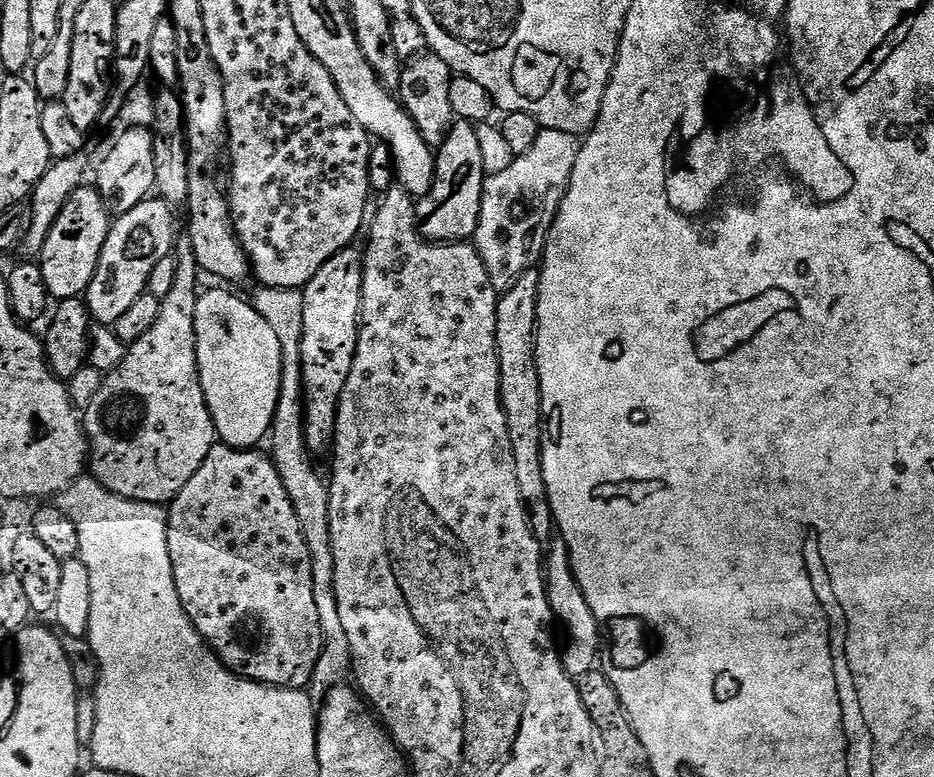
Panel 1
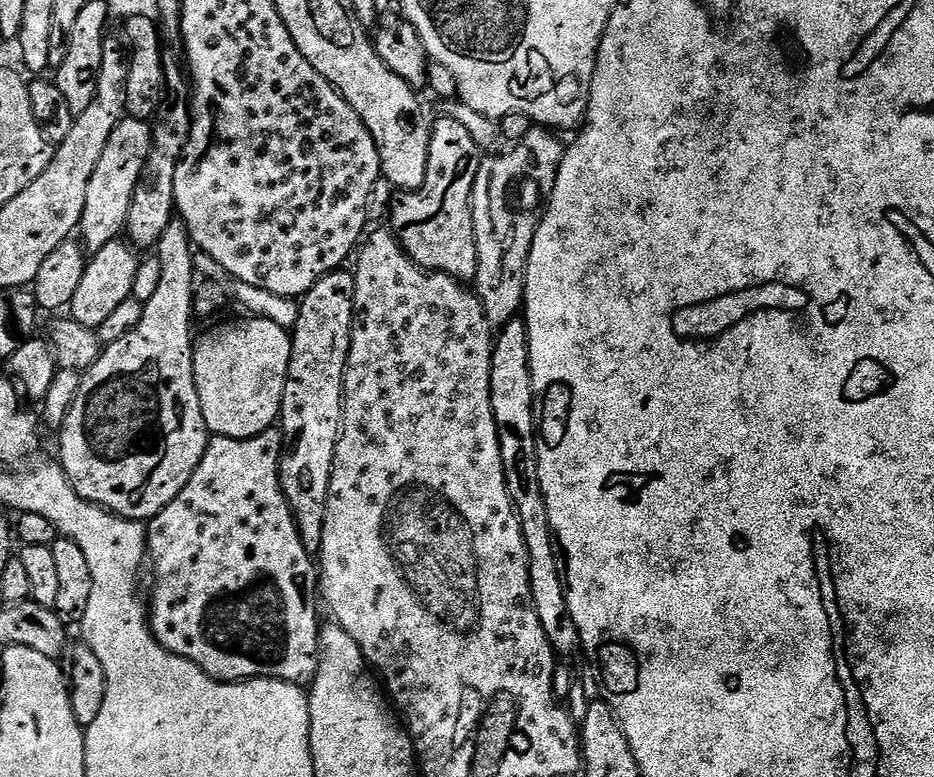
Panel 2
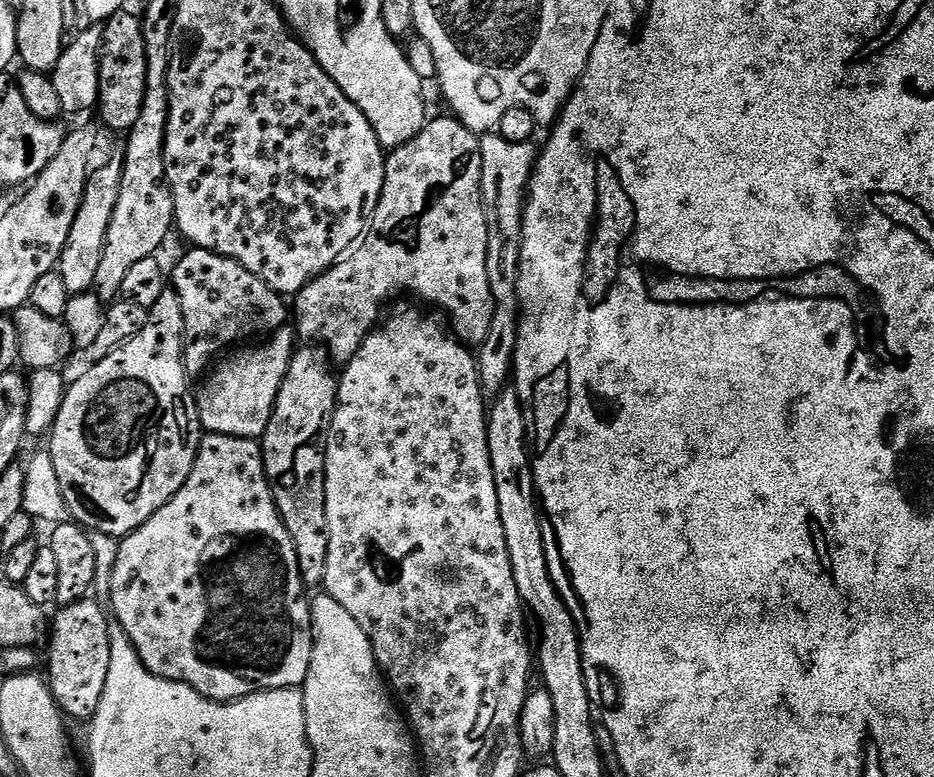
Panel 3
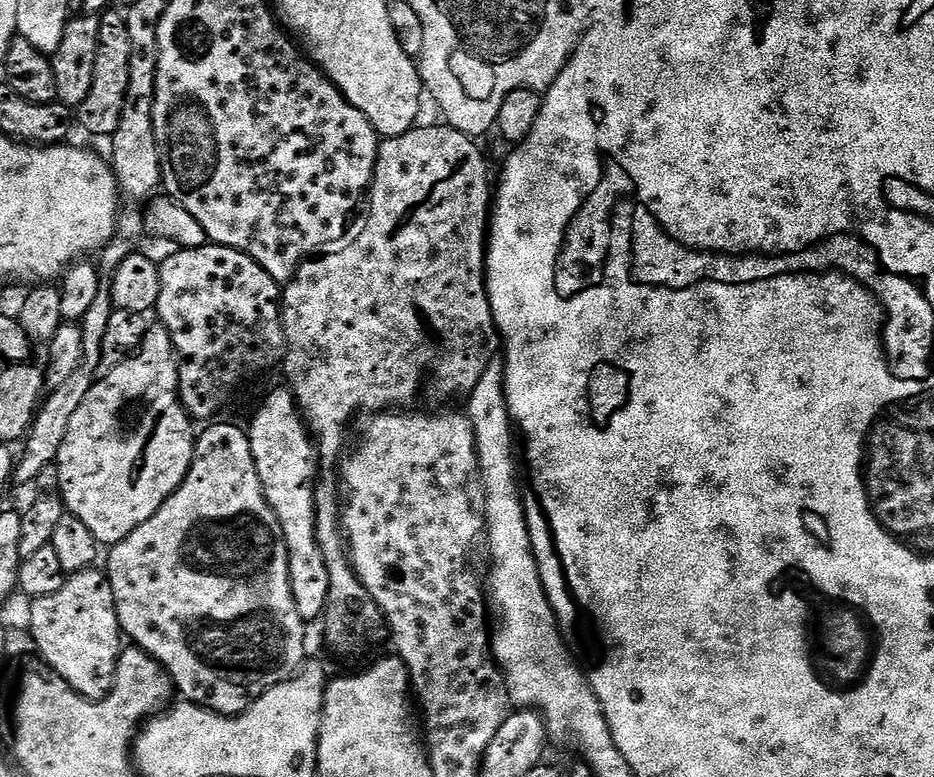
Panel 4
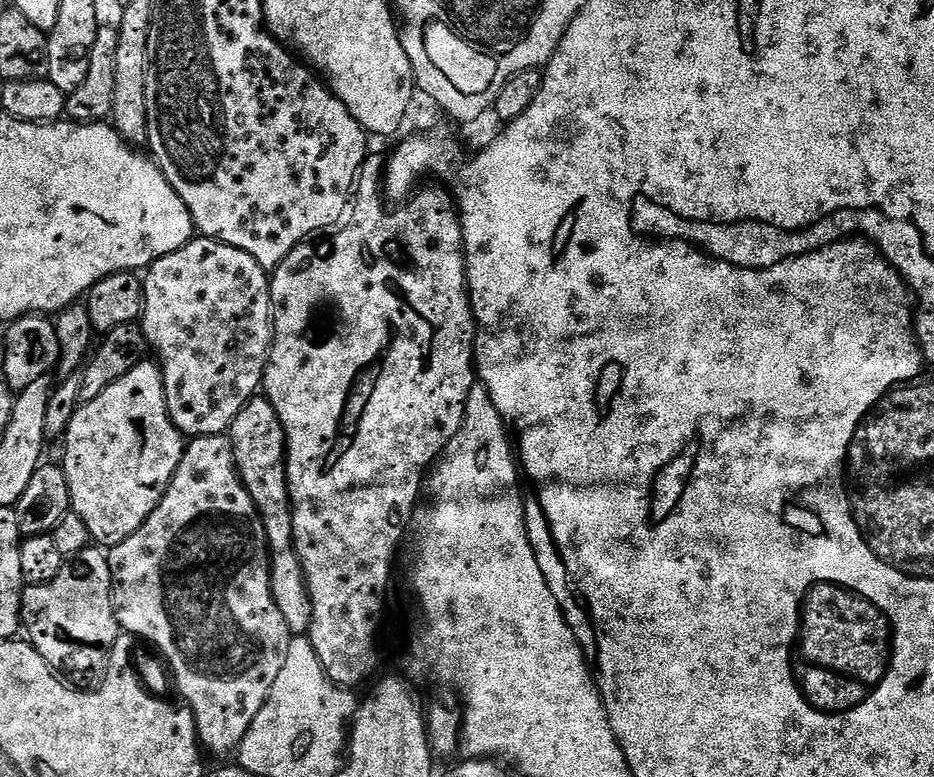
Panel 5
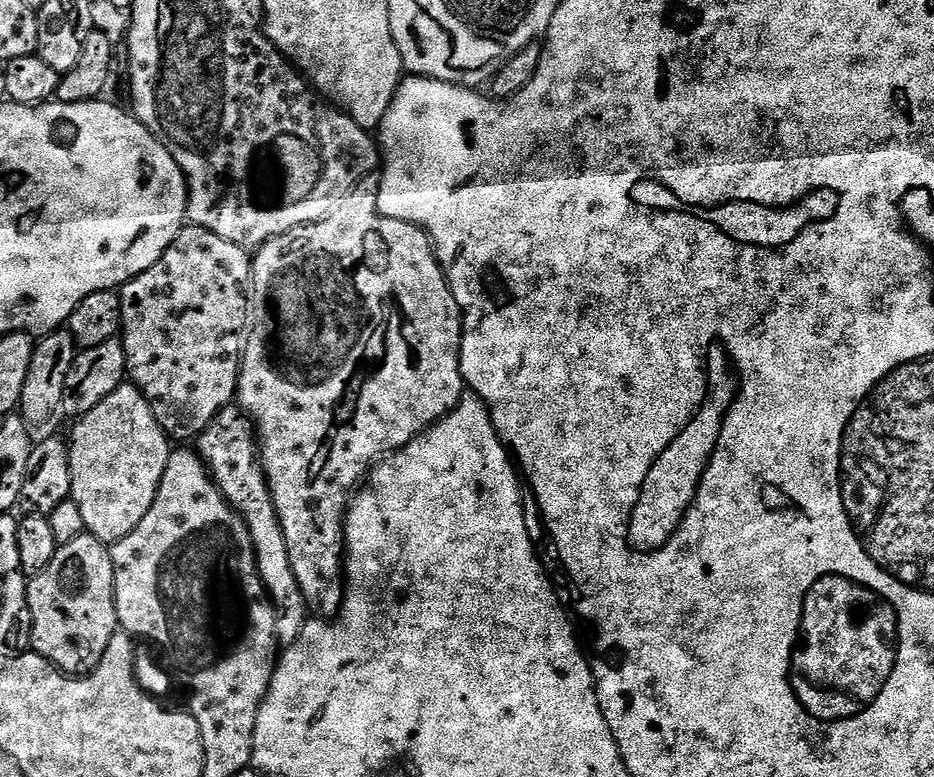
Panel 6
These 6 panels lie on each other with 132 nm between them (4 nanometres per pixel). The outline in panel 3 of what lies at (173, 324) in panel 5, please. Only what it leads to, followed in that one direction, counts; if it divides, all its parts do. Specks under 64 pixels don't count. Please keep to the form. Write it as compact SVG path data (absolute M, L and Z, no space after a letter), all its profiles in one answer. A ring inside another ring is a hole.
M192 246L187 250L189 252L186 253L185 256L177 262L176 269L174 269L173 272L171 269L170 284L178 294L180 305L182 306L182 318L184 319L184 369L186 370L186 374L189 376L189 378L196 378L196 376L200 375L200 377L203 377L205 373L207 373L209 369L213 367L214 361L221 355L221 353L219 354L219 352L222 351L223 348L229 347L228 349L231 349L233 346L236 346L231 346L231 344L236 344L239 342L239 340L248 340L251 338L251 336L260 336L256 338L267 337L269 334L285 327L285 325L287 325L290 320L290 308L289 305L288 308L286 305L284 305L287 304L285 297L281 296L279 292L275 292L275 290L273 290L273 288L271 288L270 286L266 286L266 282L262 282L262 278L258 278L254 274L250 274L250 270L246 270L246 266L242 266L238 261L231 260L230 258L226 258L222 254L211 252L210 250L206 250L205 248Z

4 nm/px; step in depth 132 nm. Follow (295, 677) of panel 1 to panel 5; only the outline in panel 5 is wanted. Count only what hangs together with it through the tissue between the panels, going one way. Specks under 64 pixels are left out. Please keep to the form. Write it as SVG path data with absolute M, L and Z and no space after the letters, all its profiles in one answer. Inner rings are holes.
M227 435L222 436L193 436L187 441L184 453L182 454L182 462L178 462L178 470L174 470L174 478L170 482L170 486L166 490L166 494L158 502L158 506L150 514L150 518L146 518L146 522L142 522L142 526L138 530L134 530L134 534L130 534L130 538L126 538L126 542L115 544L108 552L108 565L110 566L110 574L112 575L112 604L116 607L116 621L119 622L121 629L127 635L135 636L141 641L149 640L152 644L157 644L164 651L164 656L169 660L170 672L180 672L180 684L184 684L184 692L188 692L188 700L192 700L192 704L196 704L196 734L200 737L200 743L205 749L208 748L216 756L228 756L239 749L240 743L250 730L250 726L254 722L254 718L258 718L258 710L262 710L262 706L268 701L270 690L274 686L274 682L278 682L278 674L282 671L282 666L286 666L286 654L290 654L290 646L294 639L294 633L288 629L288 620L284 617L282 609L276 605L277 597L272 591L272 561L268 550L268 535L266 534L266 526L262 522L262 518L258 514L258 510L254 506L254 498L250 498L250 494L242 478L240 472L236 469L236 459L234 458L234 450L232 449L232 441Z

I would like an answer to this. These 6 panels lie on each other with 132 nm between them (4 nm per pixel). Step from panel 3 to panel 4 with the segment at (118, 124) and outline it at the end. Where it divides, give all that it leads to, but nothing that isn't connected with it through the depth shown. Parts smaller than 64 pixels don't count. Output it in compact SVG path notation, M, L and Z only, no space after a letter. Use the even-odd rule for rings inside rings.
M105 10L99 13L98 54L94 54L94 82L90 82L90 94L86 102L75 109L74 120L91 135L112 136L122 117L124 97L127 94L128 66L130 64L130 30L126 30L123 11Z

